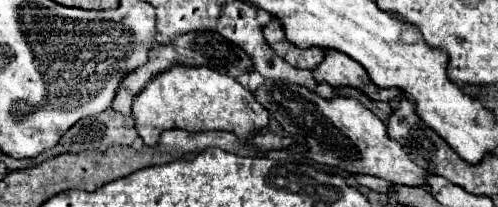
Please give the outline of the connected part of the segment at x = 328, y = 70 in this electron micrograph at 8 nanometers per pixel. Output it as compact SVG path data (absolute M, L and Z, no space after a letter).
M326 50L324 62L318 68L314 68L314 78L330 86L354 86L362 90L364 94L368 94L372 100L390 102L392 98L404 94L398 88L384 90L384 88L374 86L374 82L370 82L368 78L368 72L356 60L352 60L350 56L338 50Z

